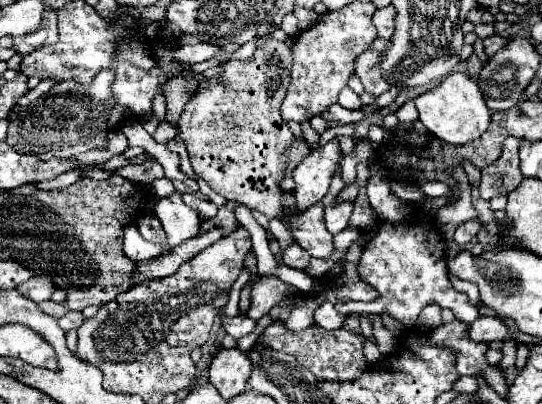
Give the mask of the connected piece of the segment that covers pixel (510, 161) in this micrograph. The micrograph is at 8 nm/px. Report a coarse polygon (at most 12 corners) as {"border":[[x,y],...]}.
{"border":[[518,138],[504,140],[500,158],[482,168],[480,196],[508,196],[524,180]]}

